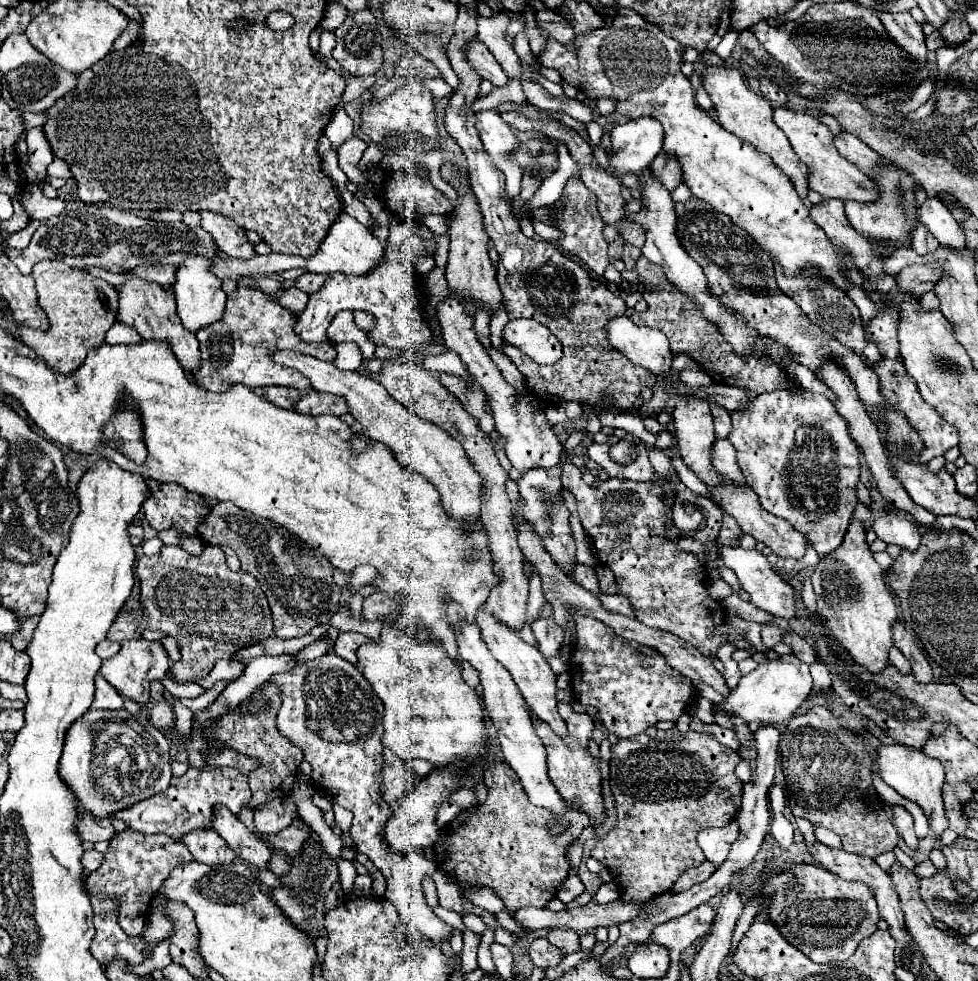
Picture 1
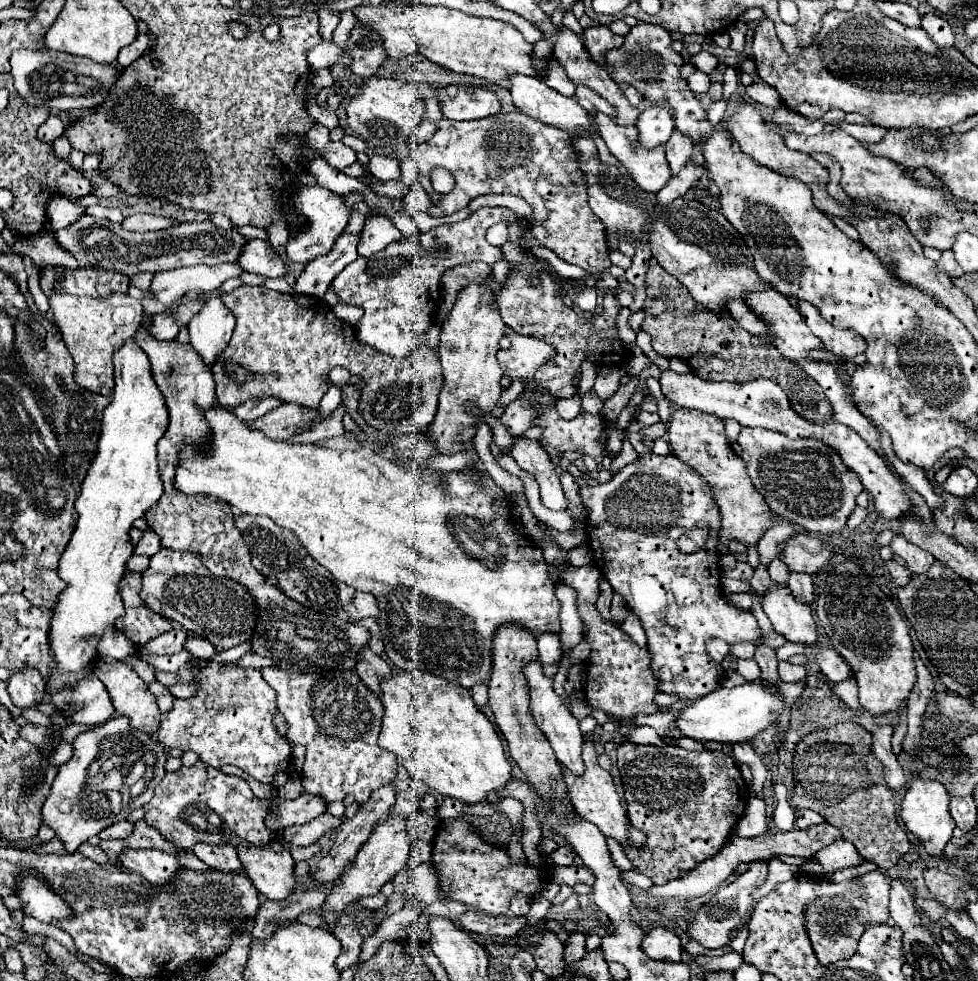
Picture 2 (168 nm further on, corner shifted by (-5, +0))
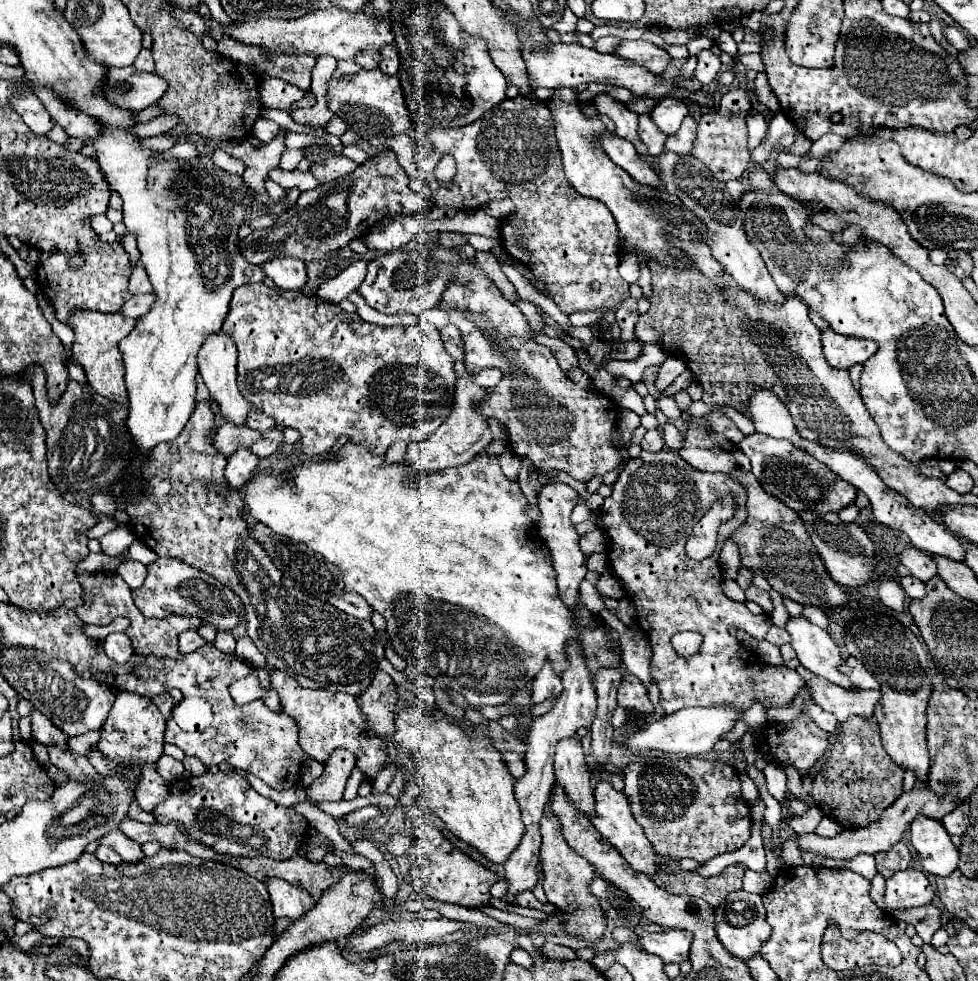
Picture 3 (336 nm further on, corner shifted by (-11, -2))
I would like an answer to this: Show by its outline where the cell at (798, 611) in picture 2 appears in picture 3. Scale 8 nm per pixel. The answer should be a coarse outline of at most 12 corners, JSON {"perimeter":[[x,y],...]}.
{"perimeter":[[804,617],[786,631],[802,667],[848,691],[840,647]]}

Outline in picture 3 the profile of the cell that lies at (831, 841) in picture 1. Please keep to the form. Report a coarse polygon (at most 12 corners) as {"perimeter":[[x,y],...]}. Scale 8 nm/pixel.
{"perimeter":[[858,855],[846,867],[868,881],[876,875],[874,857]]}

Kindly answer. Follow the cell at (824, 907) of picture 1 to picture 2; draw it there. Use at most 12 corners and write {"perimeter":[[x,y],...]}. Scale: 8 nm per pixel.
{"perimeter":[[862,875],[848,891],[806,905],[822,965],[850,959],[866,923],[888,915],[890,877]]}

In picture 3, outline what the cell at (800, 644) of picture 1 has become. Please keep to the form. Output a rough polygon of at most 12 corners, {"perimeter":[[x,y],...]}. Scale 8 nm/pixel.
{"perimeter":[[848,657],[840,671],[860,689],[880,689],[866,667]]}

